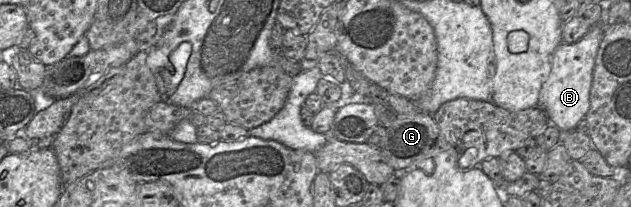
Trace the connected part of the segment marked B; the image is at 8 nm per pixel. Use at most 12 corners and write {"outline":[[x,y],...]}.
{"outline":[[608,27],[561,43],[539,105],[560,131],[589,111],[595,60]]}

